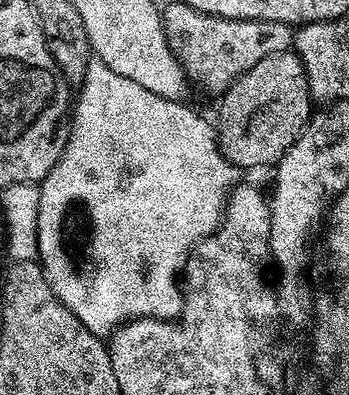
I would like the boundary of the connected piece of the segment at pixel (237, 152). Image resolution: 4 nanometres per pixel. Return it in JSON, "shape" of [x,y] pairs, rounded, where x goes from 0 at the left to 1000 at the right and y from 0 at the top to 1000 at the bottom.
{"shape":[[[840,129],[759,139],[748,159],[725,159],[713,180],[691,187],[625,256],[628,377],[645,403],[688,433],[742,428],[751,418],[797,418],[817,382],[828,382],[862,342],[897,284],[897,248],[874,170]]]}

